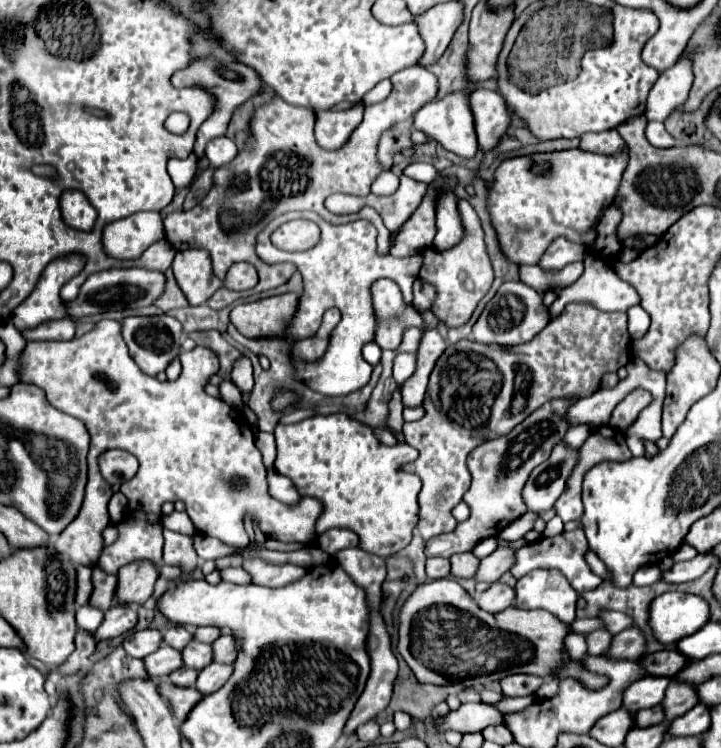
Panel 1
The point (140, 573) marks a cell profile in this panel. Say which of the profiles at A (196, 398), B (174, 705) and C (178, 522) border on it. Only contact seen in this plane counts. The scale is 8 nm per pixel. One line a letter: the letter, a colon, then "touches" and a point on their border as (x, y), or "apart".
A: touches (137, 561)
B: apart
C: apart

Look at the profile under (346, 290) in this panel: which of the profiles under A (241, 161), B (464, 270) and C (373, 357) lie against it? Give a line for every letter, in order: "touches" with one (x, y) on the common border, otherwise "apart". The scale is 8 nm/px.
A: touches (322, 219)
B: touches (419, 265)
C: touches (364, 357)

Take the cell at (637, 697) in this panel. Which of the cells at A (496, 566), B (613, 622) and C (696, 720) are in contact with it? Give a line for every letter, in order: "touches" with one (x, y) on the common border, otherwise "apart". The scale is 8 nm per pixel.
A: apart
B: apart
C: apart

